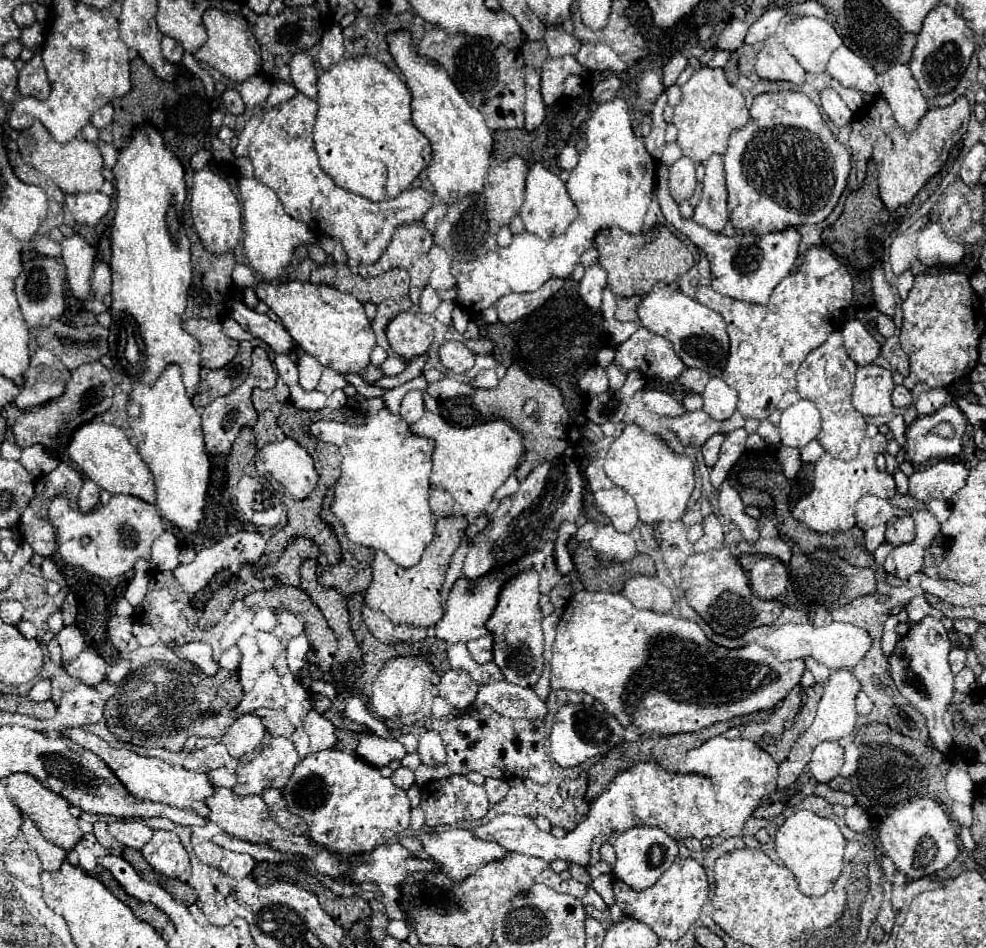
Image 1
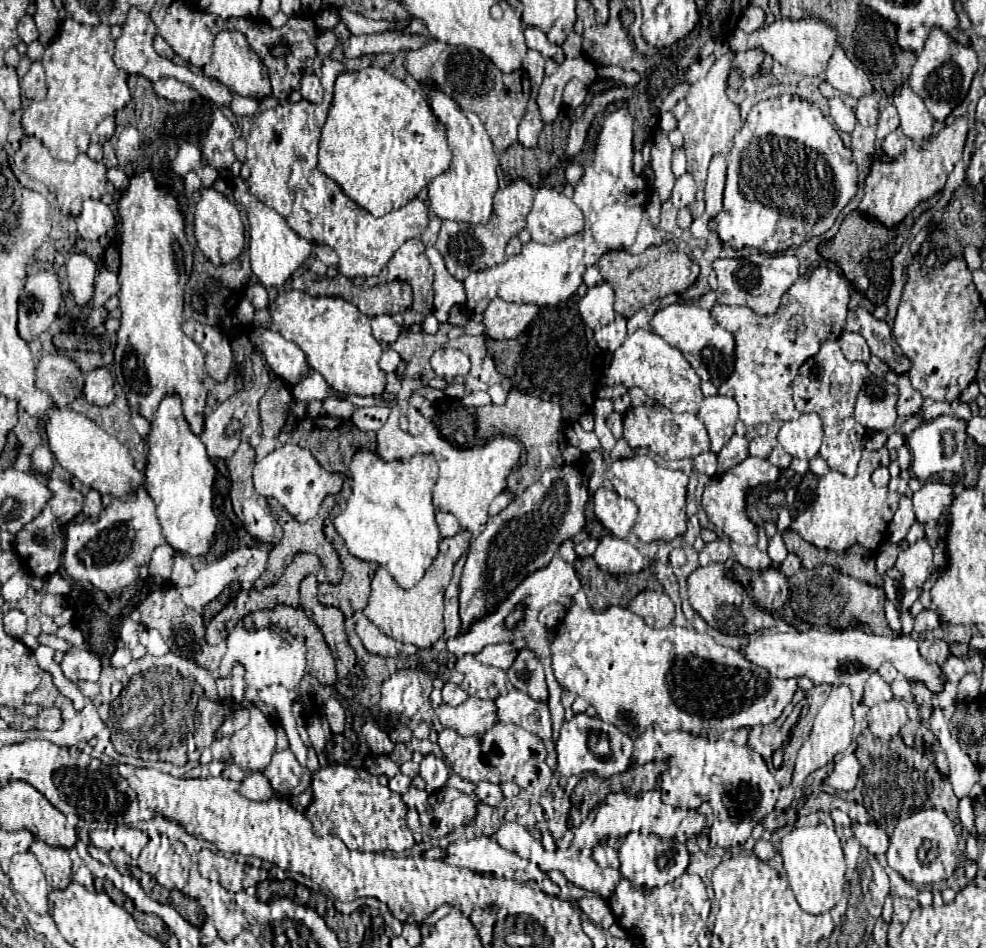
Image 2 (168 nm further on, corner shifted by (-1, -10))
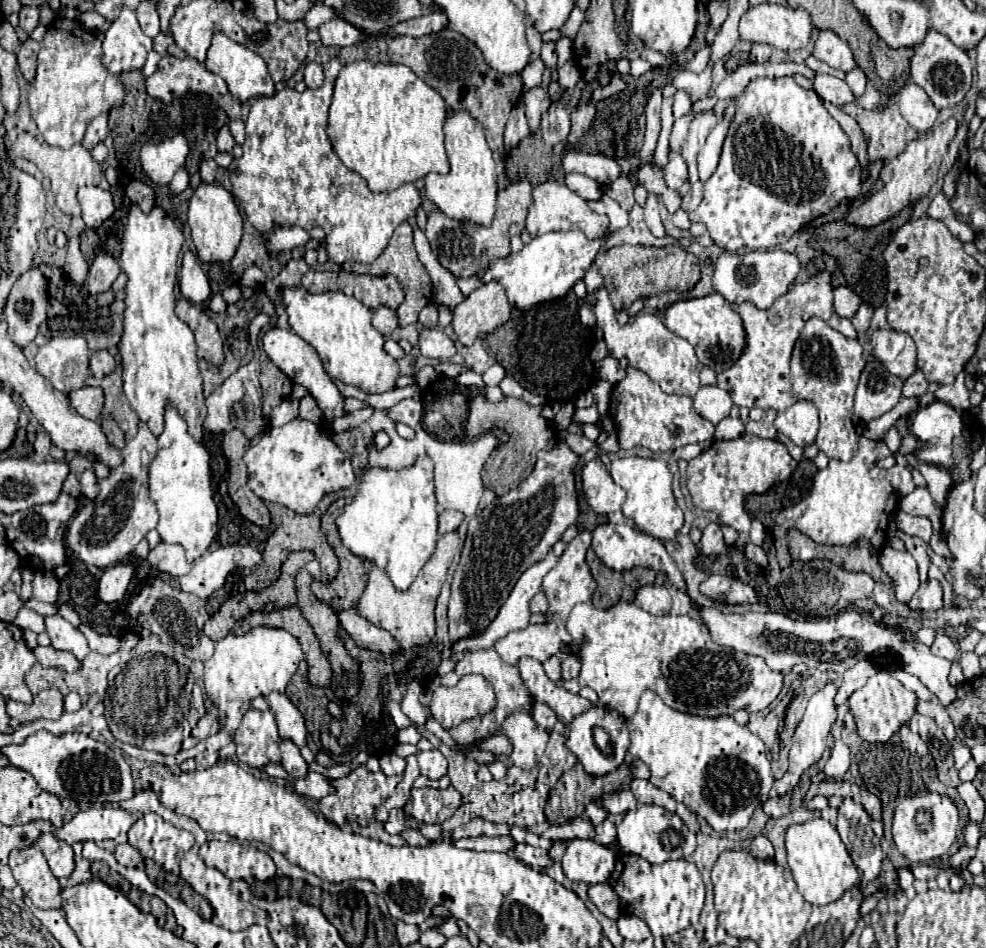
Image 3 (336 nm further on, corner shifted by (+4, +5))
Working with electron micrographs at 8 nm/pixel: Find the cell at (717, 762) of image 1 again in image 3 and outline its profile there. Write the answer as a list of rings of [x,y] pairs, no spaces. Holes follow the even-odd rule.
[[[645,690],[641,694],[637,712],[627,720],[631,746],[629,752],[633,758],[643,760],[651,768],[651,782],[669,792],[677,802],[683,802],[691,812],[705,818],[709,826],[717,832],[733,832],[747,826],[753,810],[767,798],[773,774],[771,764],[765,754],[765,744],[759,736],[751,734],[747,726],[737,724],[731,716],[717,718],[701,718],[693,714],[683,714],[669,708],[653,690]]]

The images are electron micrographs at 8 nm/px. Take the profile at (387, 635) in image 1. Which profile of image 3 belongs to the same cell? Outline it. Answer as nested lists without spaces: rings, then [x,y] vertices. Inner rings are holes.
[[[355,608],[339,612],[339,626],[349,632],[349,636],[355,640],[355,644],[359,648],[373,650],[379,654],[393,654],[399,650],[397,642],[393,640],[393,636],[389,632],[385,632],[385,630],[377,628],[375,624],[371,624],[369,620],[361,618]]]

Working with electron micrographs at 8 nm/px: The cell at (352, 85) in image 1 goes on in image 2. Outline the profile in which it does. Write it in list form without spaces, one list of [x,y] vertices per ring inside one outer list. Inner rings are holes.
[[[366,67],[354,73],[346,71],[336,79],[334,97],[328,107],[328,117],[318,145],[318,167],[326,177],[336,181],[340,189],[358,203],[358,207],[366,209],[374,217],[382,217],[392,209],[406,205],[420,189],[448,169],[450,159],[452,155],[444,129],[432,115],[424,93],[412,91],[404,81],[380,67]]]

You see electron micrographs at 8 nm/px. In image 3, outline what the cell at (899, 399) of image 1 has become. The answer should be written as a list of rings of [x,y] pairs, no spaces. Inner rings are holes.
[[[917,370],[911,378],[905,380],[905,384],[903,384],[903,396],[921,396],[921,394],[925,394],[927,386],[929,386],[929,382],[925,380],[923,372]]]

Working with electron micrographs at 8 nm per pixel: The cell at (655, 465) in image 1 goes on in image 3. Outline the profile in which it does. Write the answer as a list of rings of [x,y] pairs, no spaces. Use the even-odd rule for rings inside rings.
[[[617,458],[611,462],[611,476],[613,476],[615,484],[619,484],[627,492],[627,498],[623,502],[625,518],[633,520],[641,532],[645,532],[657,540],[673,540],[677,536],[677,532],[683,526],[683,510],[677,508],[677,504],[675,504],[675,496],[671,490],[673,474],[669,472],[669,468],[663,460]]]

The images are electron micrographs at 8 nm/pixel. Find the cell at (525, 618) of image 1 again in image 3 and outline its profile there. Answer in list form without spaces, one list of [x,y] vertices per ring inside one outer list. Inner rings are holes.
[[[533,658],[519,660],[519,670],[521,670],[521,678],[523,678],[525,686],[529,688],[529,692],[533,694],[533,698],[541,700],[549,708],[553,708],[555,714],[559,716],[559,720],[563,720],[563,724],[571,724],[573,716],[579,716],[581,712],[587,712],[593,706],[589,700],[581,698],[579,694],[571,694],[565,688],[551,682],[547,678],[541,662],[537,662]]]

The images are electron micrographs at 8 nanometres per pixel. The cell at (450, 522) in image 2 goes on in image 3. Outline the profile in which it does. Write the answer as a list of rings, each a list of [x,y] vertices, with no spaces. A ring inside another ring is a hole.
[[[445,510],[439,514],[439,534],[447,534],[447,532],[455,532],[459,528],[459,524],[463,522],[463,514],[455,512],[455,510]]]

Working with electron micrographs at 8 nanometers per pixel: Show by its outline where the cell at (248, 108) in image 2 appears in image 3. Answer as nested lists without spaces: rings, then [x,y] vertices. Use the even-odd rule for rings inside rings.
[[[163,56],[153,76],[147,78],[147,94],[163,104],[171,104],[185,92],[195,94],[227,94],[227,84],[221,76],[209,72],[203,64],[193,58]]]

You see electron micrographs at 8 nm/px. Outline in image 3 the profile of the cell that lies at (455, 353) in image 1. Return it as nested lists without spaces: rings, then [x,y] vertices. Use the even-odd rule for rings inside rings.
[[[425,328],[419,334],[417,346],[421,354],[427,358],[451,358],[457,352],[453,340],[443,330],[437,330],[437,328]]]

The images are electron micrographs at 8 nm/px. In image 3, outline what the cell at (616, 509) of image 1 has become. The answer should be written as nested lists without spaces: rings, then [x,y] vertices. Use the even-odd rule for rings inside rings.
[[[599,458],[591,460],[581,468],[581,482],[587,504],[597,514],[621,510],[621,504],[625,502],[625,490],[613,482],[611,474]]]

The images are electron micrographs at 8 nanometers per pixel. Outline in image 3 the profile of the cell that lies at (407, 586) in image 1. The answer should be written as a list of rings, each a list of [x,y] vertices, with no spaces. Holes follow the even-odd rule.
[[[449,532],[445,536],[439,538],[435,554],[431,556],[431,560],[423,566],[423,570],[419,572],[417,580],[411,584],[411,588],[407,592],[399,592],[391,580],[387,578],[387,574],[379,568],[373,568],[369,574],[369,582],[367,588],[357,604],[357,612],[361,616],[365,616],[371,624],[377,624],[379,628],[385,628],[401,648],[411,648],[411,646],[423,646],[429,644],[431,638],[435,636],[435,602],[437,596],[441,592],[441,586],[445,582],[445,574],[453,562],[453,556],[459,550],[459,536],[457,532]]]

